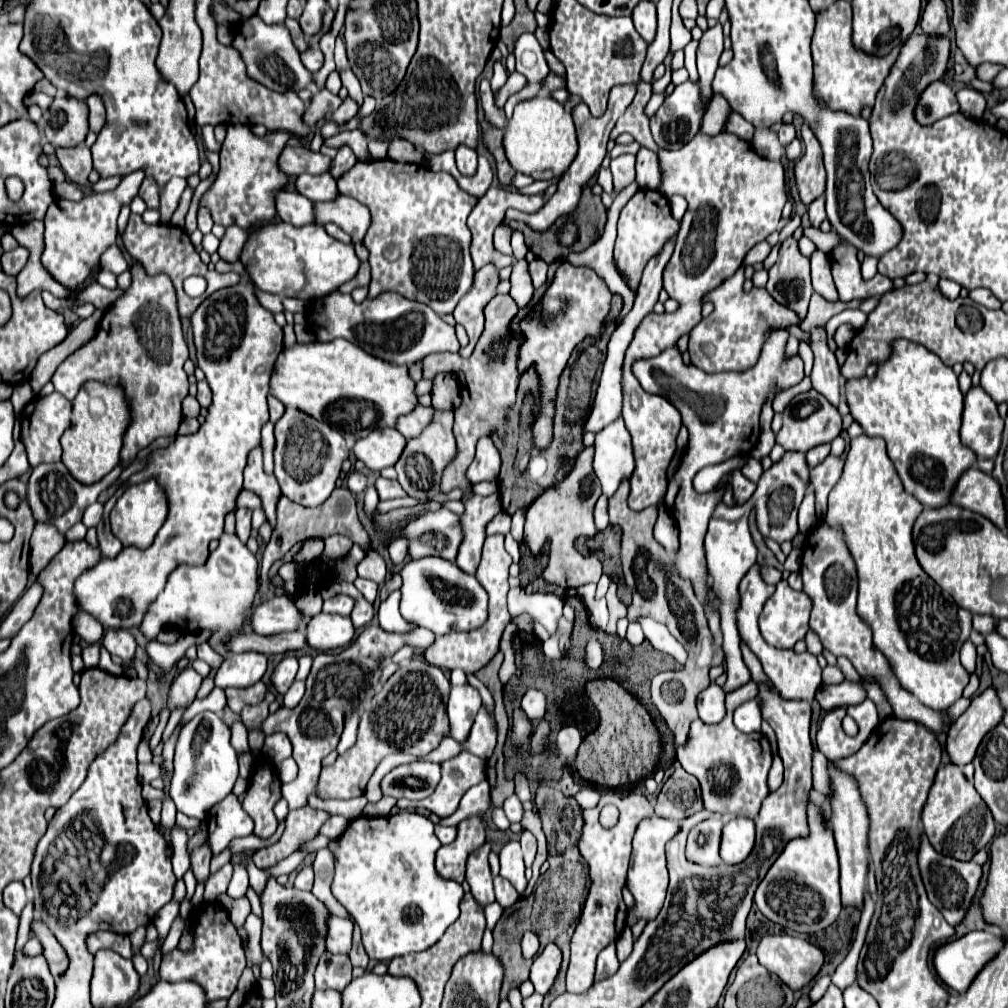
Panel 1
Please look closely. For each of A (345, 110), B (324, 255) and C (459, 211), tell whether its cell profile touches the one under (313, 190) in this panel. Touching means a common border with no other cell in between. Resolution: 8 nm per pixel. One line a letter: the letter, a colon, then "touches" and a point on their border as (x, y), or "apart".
A: apart
B: apart
C: touches (337, 186)

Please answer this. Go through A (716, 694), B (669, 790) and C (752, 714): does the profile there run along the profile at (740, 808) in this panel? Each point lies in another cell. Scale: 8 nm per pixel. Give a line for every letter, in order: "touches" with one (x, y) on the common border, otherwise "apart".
A: touches (724, 715)
B: touches (698, 782)
C: touches (734, 723)

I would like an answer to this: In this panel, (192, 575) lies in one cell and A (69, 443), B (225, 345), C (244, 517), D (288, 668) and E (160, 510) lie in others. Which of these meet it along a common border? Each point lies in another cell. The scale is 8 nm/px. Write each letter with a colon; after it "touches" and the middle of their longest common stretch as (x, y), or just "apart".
A: apart
B: touches (166, 581)
C: touches (239, 538)
D: apart
E: apart

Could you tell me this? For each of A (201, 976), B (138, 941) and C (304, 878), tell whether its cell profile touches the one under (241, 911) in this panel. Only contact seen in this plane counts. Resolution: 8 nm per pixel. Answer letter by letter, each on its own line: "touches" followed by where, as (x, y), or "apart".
A: touches (227, 914)
B: apart
C: apart

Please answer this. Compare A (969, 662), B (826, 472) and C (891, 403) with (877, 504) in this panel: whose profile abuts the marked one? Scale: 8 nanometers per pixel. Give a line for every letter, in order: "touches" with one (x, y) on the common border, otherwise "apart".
A: touches (960, 660)
B: touches (833, 486)
C: touches (895, 468)

